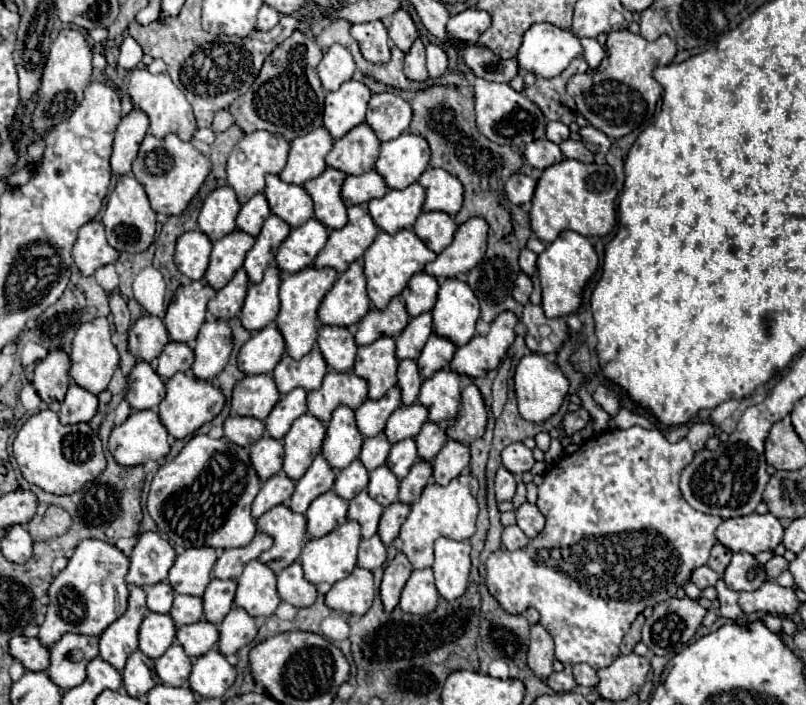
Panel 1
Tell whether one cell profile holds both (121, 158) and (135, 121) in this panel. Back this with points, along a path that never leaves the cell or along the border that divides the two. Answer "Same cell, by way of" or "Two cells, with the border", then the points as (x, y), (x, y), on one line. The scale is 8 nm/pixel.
Same cell, by way of (128, 139)

